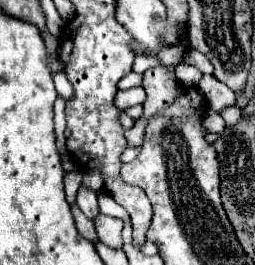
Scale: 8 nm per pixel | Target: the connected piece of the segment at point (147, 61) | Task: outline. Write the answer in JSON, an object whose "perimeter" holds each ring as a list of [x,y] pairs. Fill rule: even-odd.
{"perimeter":[[[137,56],[137,58],[135,58],[135,64],[133,64],[133,72],[143,74],[143,72],[152,66],[159,66],[159,60],[157,60],[155,56]]]}

